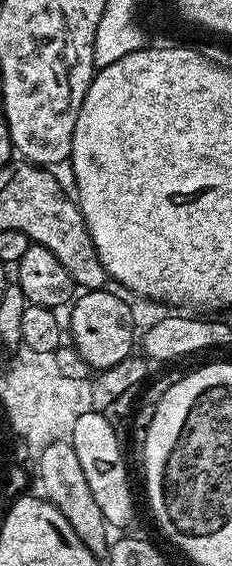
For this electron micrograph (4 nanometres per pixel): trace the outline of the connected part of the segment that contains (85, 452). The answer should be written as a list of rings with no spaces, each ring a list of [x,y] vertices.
[[[91,408],[75,420],[71,435],[75,456],[79,456],[83,476],[87,476],[87,484],[91,487],[91,496],[95,496],[99,512],[103,512],[106,523],[113,528],[125,526],[133,518],[133,490],[129,487],[129,470],[125,467],[125,454],[117,434],[118,427],[109,424],[102,411]]]

